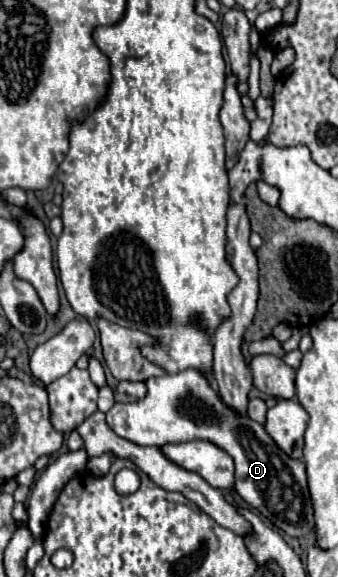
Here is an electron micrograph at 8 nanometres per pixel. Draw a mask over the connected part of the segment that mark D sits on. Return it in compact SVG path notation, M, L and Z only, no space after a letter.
M196 370L150 378L146 386L148 394L144 400L132 404L114 404L106 412L106 422L114 434L138 446L156 448L170 442L210 440L234 458L234 488L252 508L256 508L276 528L290 536L314 534L314 508L308 496L304 464L296 458L290 458L280 448L276 450L276 442L268 436L262 424L230 410L210 388L208 380Z

